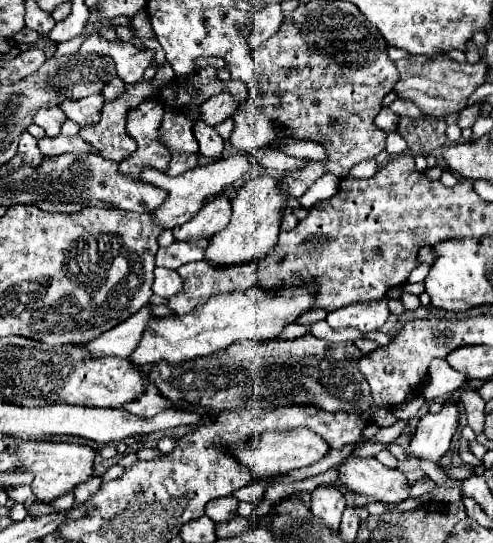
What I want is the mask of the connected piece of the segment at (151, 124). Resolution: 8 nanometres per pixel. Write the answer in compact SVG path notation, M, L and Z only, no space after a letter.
M149 97L137 109L145 109L145 119L135 115L135 111L127 113L127 133L137 143L137 151L125 157L119 163L123 175L133 177L133 181L141 181L141 169L153 167L157 171L169 169L169 149L159 141L159 125L163 117L163 105L159 99Z

